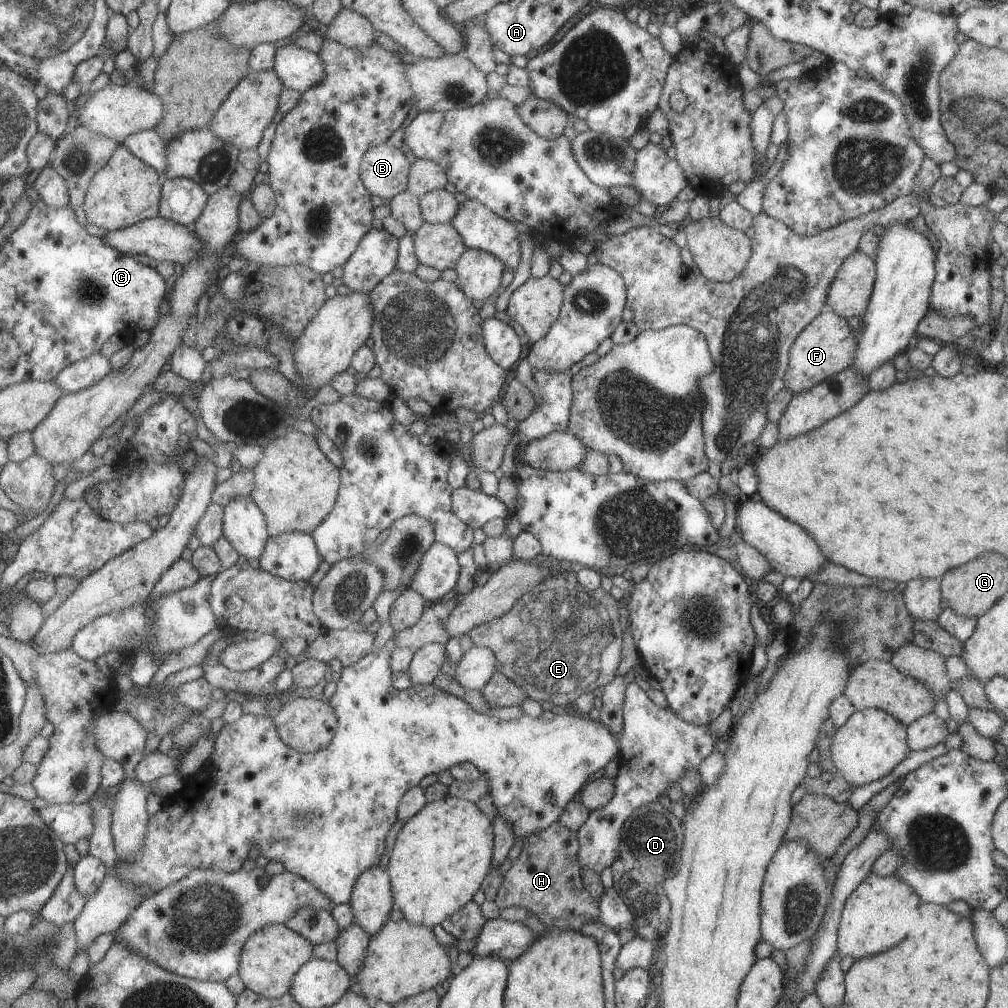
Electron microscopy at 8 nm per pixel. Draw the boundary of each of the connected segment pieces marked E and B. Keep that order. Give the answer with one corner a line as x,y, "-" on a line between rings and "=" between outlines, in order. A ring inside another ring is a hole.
556,570
523,593
505,614
474,626
467,636
473,645
491,650
496,658
496,671
519,686
527,697
538,703
546,700
565,709
573,709
578,696
592,692
616,676
622,647
622,627
617,618
617,601
608,592
601,587
594,591
585,590
574,572
=
383,143
363,153
360,179
371,195
393,198
406,190
409,167
398,148

